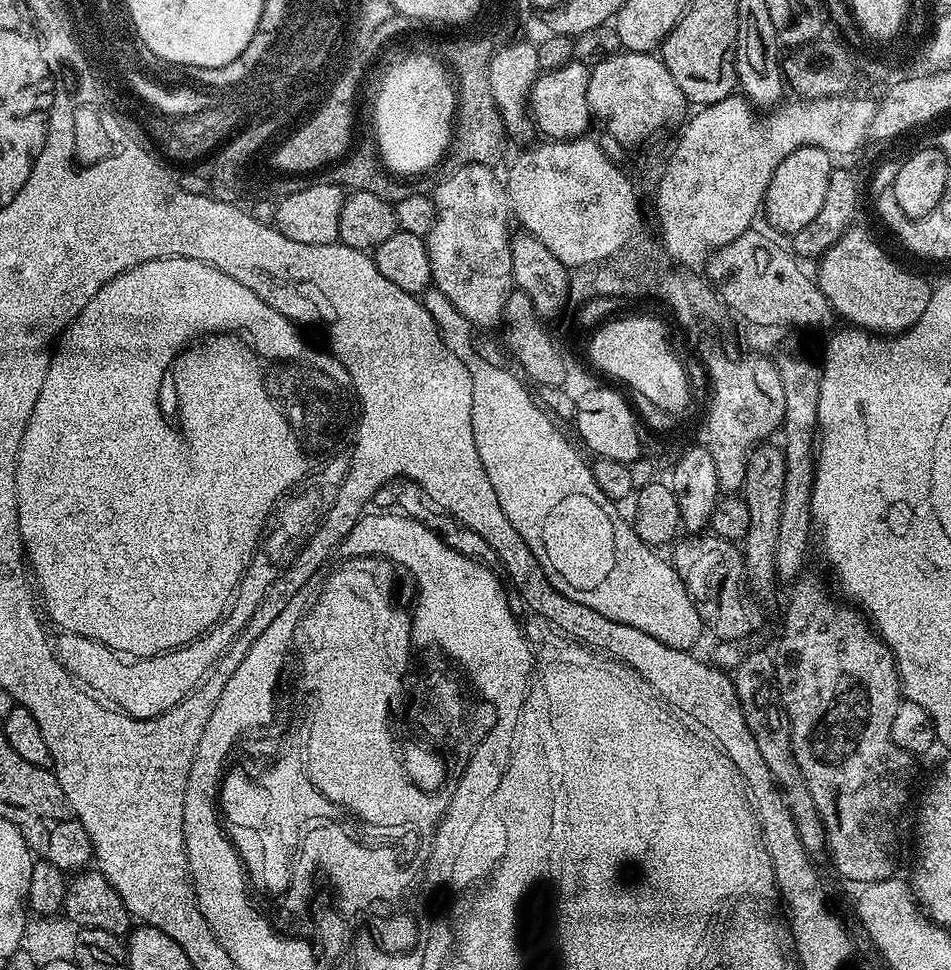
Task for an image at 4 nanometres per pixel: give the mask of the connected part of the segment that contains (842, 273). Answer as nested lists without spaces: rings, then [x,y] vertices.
[[[849,230],[819,257],[814,279],[833,313],[869,334],[899,334],[922,318],[933,285],[899,268],[864,232]]]

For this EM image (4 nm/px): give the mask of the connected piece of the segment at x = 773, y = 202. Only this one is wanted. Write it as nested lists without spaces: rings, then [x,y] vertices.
[[[802,146],[790,153],[774,170],[773,177],[769,180],[769,188],[764,194],[762,216],[768,219],[769,226],[787,234],[793,234],[808,226],[822,209],[827,182],[830,181],[833,169],[833,157],[818,146]]]

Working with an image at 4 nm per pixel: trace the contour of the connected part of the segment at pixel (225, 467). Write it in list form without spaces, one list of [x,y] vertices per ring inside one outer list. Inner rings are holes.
[[[171,256],[142,262],[142,266],[134,266],[106,282],[106,286],[82,306],[78,318],[60,333],[38,402],[34,402],[30,422],[24,427],[16,459],[18,530],[24,543],[24,555],[35,587],[37,584],[44,595],[43,611],[46,616],[48,611],[57,629],[90,638],[125,658],[147,658],[199,641],[229,611],[240,580],[256,553],[260,532],[272,513],[268,507],[268,406],[274,401],[264,372],[256,376],[256,368],[250,362],[234,360],[224,366],[224,362],[206,360],[204,364],[204,330],[228,328],[234,324],[246,324],[250,332],[268,332],[268,304],[262,302],[254,290],[206,262]],[[167,382],[176,399],[176,420],[164,416],[164,408],[160,405]]]

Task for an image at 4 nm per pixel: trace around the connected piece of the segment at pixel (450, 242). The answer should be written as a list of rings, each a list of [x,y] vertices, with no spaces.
[[[487,164],[459,165],[440,185],[434,193],[436,218],[431,230],[426,235],[432,284],[454,302],[454,310],[466,318],[473,329],[492,328],[504,319],[504,307],[508,296],[513,292],[511,274],[511,240],[508,232],[510,224],[510,205],[508,194],[503,183],[496,181],[496,176]]]

